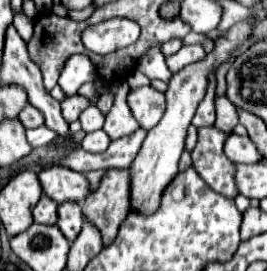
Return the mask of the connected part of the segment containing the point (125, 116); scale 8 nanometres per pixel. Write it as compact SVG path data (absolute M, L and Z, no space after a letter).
M117 80L111 84L111 92L114 94L113 106L105 117L103 130L107 133L110 140L121 138L127 134L133 134L139 124L133 118L129 106L127 106L127 94L129 94L129 86L125 80Z

